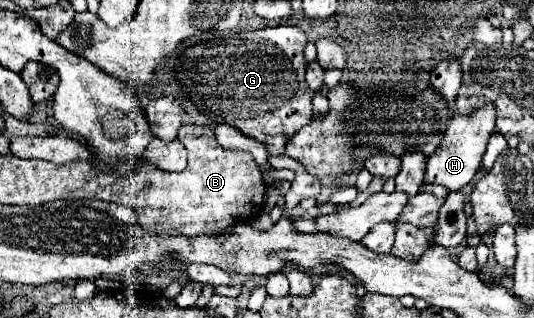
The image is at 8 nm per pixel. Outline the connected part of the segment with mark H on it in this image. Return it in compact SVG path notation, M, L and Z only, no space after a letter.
M487 104L485 108L479 108L475 114L471 116L453 116L453 120L447 126L447 132L443 136L441 148L437 148L437 152L433 156L427 158L427 168L425 168L425 184L441 184L447 190L461 190L463 186L467 186L483 160L485 154L485 146L489 142L489 136L493 132L495 126L495 110L493 104Z

